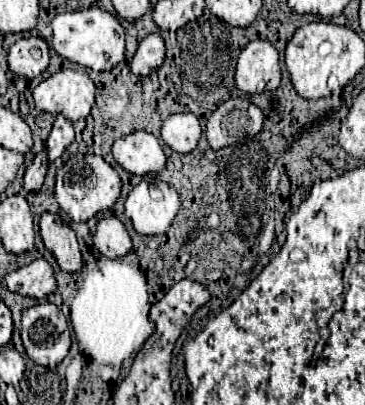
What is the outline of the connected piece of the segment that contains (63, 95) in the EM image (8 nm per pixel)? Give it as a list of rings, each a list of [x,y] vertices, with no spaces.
[[[63,69],[33,89],[33,101],[41,113],[61,113],[69,121],[79,121],[95,105],[95,85],[85,69]]]

